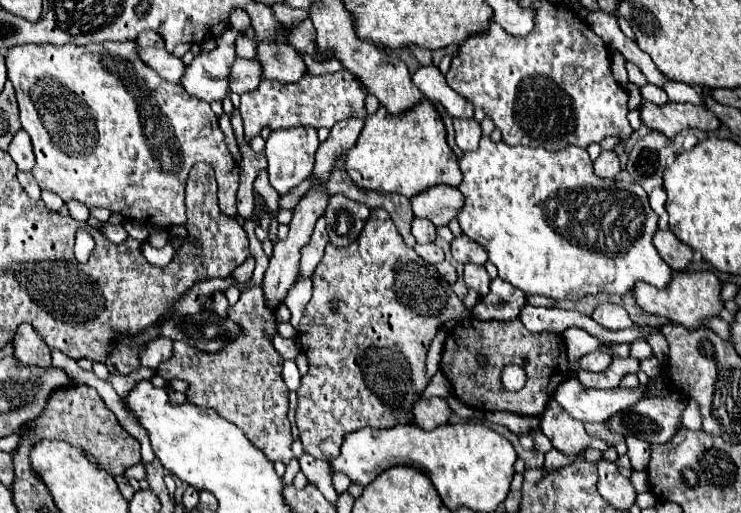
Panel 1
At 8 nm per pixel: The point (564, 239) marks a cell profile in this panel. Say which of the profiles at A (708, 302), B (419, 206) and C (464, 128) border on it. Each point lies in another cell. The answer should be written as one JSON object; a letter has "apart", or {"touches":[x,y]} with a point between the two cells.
{"A":{"touches":[652,284]},"B":{"touches":[463,200]},"C":{"touches":[476,147]}}

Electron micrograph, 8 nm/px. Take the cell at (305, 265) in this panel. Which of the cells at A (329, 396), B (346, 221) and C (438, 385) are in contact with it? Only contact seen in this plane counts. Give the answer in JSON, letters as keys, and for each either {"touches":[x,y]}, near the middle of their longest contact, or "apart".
{"A":{"touches":[319,260]},"B":{"touches":[326,228]},"C":"apart"}

